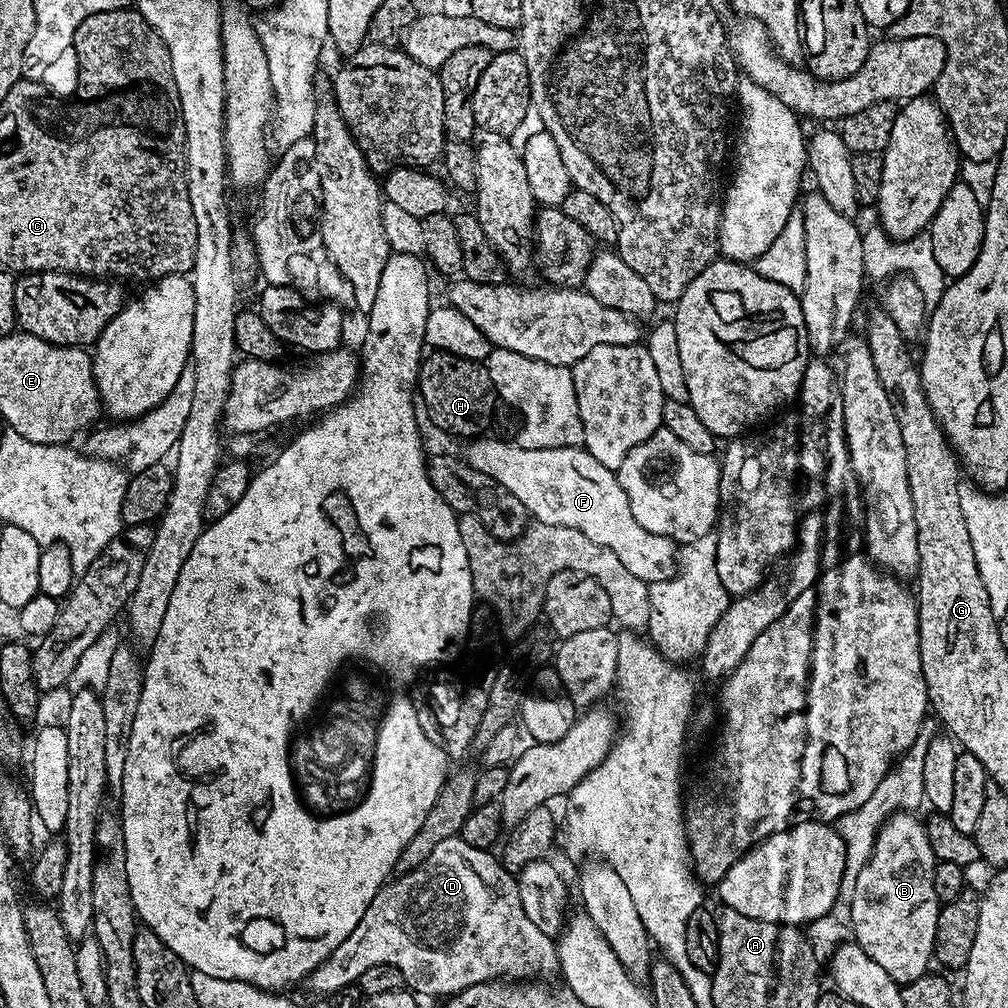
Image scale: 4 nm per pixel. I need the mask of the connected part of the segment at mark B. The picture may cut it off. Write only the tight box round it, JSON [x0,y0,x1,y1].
[850,812,942,986]

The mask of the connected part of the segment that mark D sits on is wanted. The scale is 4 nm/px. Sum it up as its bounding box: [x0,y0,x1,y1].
[310,835,560,998]

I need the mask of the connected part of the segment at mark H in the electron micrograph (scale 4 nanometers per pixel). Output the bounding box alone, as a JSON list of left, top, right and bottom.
[419,351,498,438]

